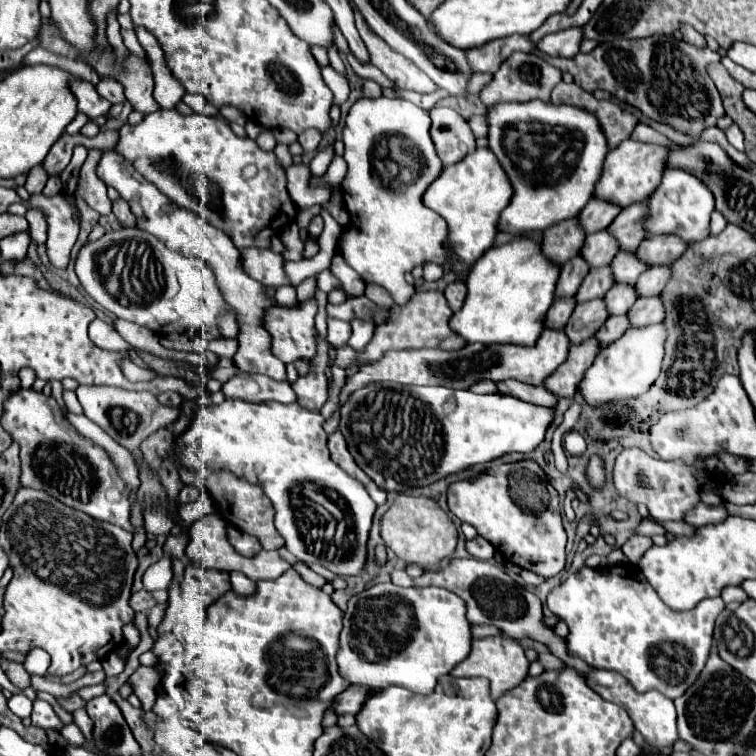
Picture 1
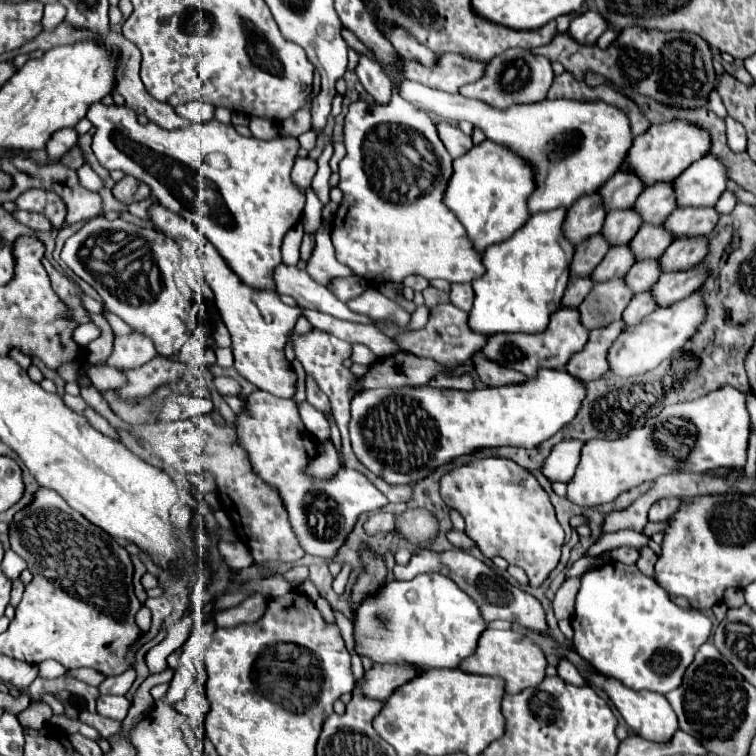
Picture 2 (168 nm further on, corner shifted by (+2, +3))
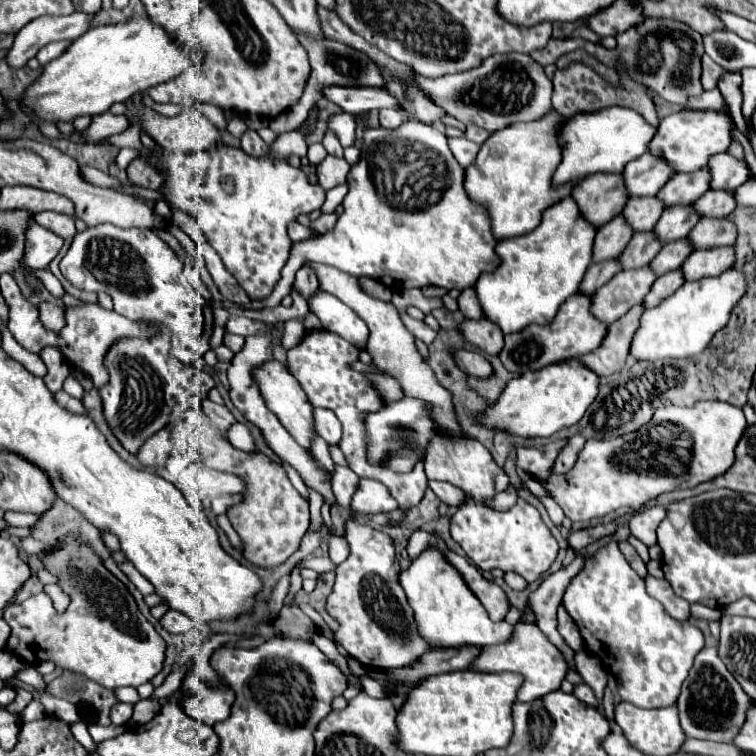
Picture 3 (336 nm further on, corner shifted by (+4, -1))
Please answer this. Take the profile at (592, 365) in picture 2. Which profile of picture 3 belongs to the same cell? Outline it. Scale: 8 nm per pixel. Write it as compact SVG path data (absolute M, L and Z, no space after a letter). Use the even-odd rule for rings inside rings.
M643 304L633 306L625 316L613 322L609 326L609 334L605 336L603 344L591 354L581 356L581 362L585 362L593 372L597 372L597 376L609 376L621 370L627 362L629 346L631 346L633 334L637 332L643 310L645 310Z

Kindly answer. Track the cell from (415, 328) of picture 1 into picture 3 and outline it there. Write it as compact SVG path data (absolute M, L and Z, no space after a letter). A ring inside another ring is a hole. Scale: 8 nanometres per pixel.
M487 318L465 320L461 324L461 334L467 342L479 346L485 354L499 354L503 346L503 334L499 326L493 326Z

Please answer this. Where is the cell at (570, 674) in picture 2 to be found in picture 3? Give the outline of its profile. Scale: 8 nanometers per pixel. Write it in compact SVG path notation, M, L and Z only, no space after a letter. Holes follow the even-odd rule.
M579 684L579 686L575 686L575 692L573 692L581 702L585 702L585 704L589 704L589 706L593 706L593 708L599 708L599 702L597 702L597 698L595 698L595 694L593 694L593 690L587 686L587 684Z

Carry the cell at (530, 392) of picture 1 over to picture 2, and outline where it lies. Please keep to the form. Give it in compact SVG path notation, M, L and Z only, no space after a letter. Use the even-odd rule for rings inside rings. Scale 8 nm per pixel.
M475 354L473 360L475 360L475 372L485 386L511 386L511 384L527 382L527 376L515 370L507 370L495 362L489 362L481 354Z

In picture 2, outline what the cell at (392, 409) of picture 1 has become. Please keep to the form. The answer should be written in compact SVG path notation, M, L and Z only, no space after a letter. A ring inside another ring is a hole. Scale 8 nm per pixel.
M539 370L537 378L527 380L517 386L481 388L481 390L441 390L433 386L419 388L379 388L361 390L351 400L351 422L349 436L357 460L369 468L375 476L383 478L387 484L415 484L427 478L437 466L451 462L457 456L473 454L479 448L515 446L515 448L535 448L549 440L557 430L569 424L579 404L585 398L585 384L569 376L565 370Z

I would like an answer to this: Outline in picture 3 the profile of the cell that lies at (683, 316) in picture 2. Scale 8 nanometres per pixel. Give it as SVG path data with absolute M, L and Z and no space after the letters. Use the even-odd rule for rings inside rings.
M733 266L719 276L685 282L675 294L665 298L655 308L647 308L637 330L631 356L637 360L663 360L663 358L689 358L709 346L713 334L725 328L733 306L745 296L745 276Z

